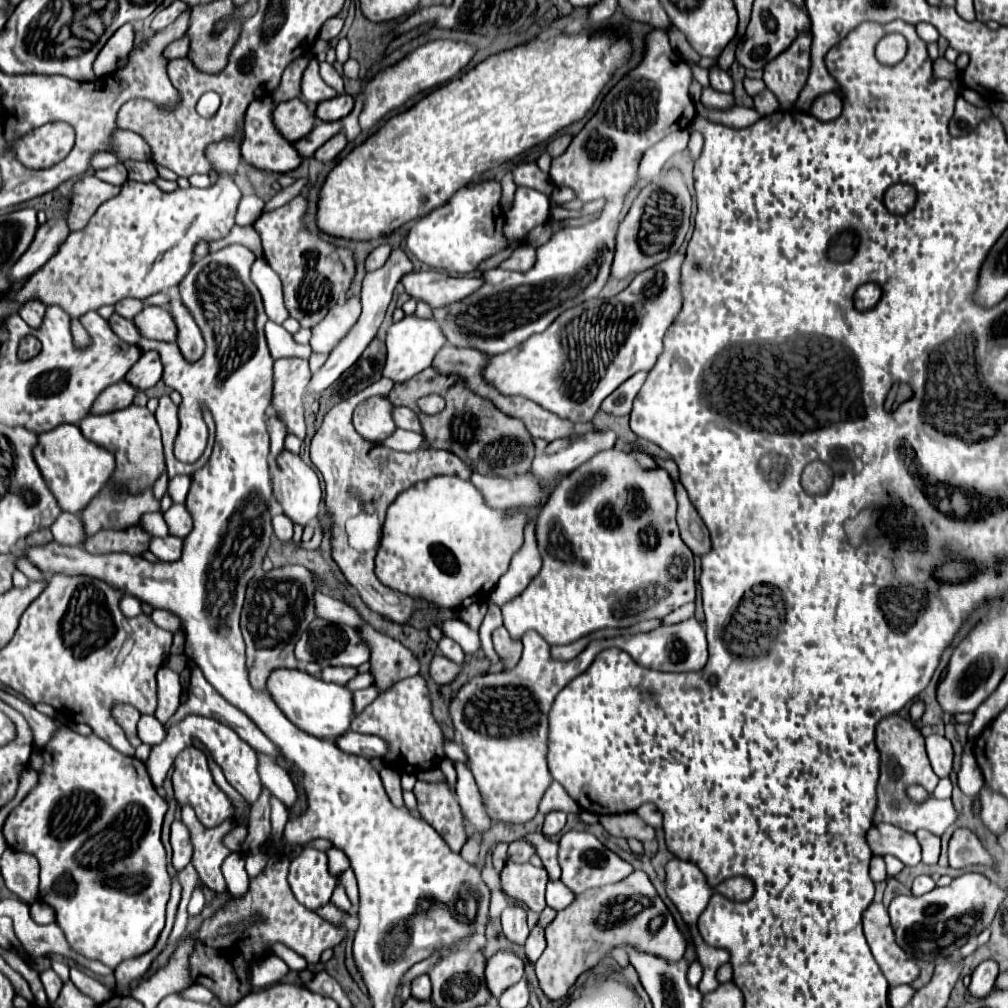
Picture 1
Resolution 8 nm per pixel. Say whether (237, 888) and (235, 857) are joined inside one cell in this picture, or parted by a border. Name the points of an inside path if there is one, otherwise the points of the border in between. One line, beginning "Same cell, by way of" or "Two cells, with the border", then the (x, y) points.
Same cell, by way of (237, 872)

